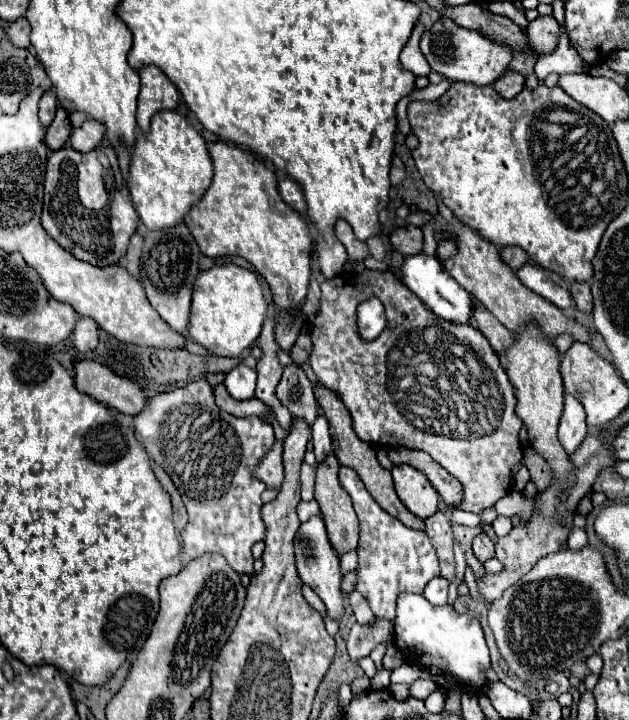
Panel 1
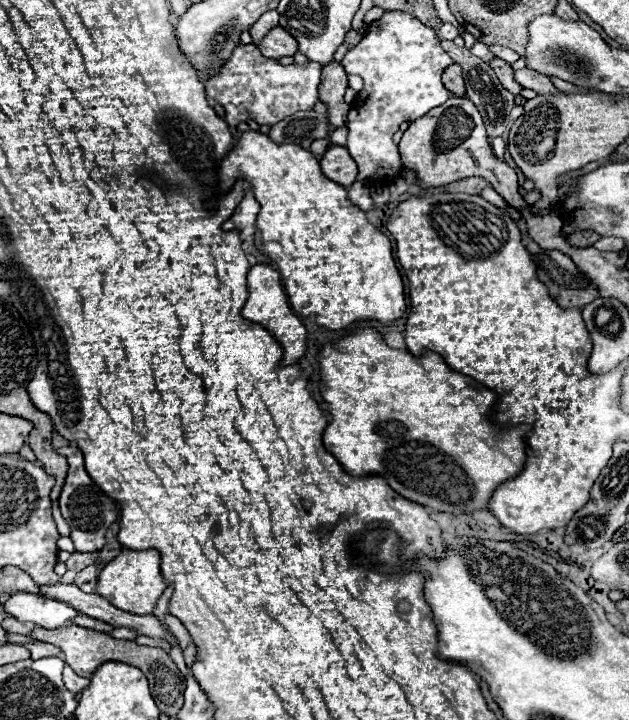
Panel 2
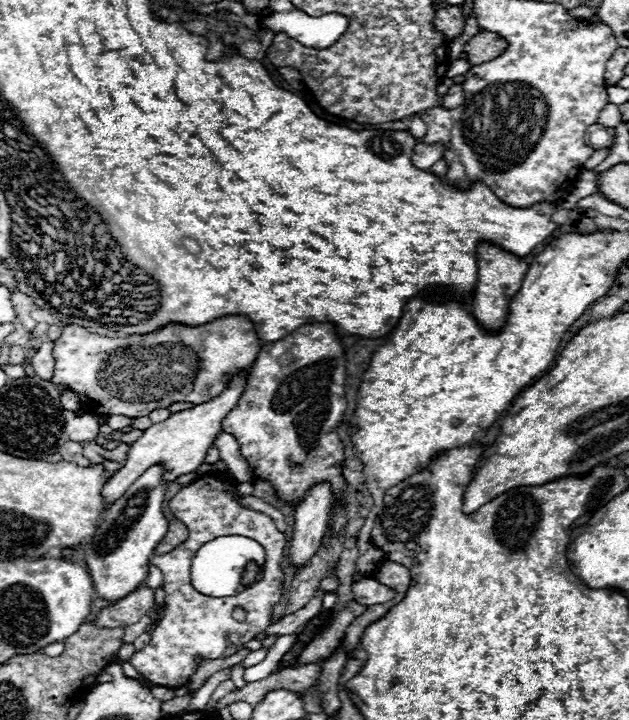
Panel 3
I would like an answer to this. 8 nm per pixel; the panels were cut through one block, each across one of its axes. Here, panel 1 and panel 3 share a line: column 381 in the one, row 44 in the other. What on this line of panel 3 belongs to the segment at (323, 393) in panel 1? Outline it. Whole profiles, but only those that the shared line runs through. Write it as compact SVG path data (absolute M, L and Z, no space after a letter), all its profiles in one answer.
M480 32L468 40L464 46L464 52L468 52L468 62L472 66L484 64L496 56L500 56L506 50L506 40L492 32Z

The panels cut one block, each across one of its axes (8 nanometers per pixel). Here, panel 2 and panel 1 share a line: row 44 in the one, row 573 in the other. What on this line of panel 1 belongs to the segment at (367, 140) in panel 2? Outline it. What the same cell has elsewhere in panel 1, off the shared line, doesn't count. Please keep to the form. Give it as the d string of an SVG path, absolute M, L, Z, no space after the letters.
M342 466L338 472L342 488L350 494L356 516L360 520L360 544L358 544L358 568L356 568L356 590L368 600L372 612L378 618L396 618L396 600L402 592L422 594L424 586L440 576L438 556L424 532L416 532L404 526L398 518L390 516L378 506L378 502L364 488L356 470Z

